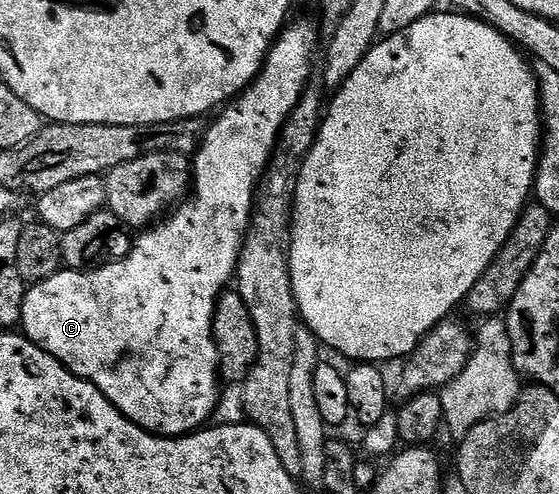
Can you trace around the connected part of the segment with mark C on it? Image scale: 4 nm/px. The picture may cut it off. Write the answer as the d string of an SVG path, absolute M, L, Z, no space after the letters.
M300 22L297 26L291 26L281 30L280 37L273 42L272 49L269 50L268 56L264 60L264 67L256 75L251 86L227 107L229 110L213 126L211 123L205 129L200 148L194 155L194 181L190 187L190 197L187 200L179 203L163 220L157 221L151 228L145 229L141 233L144 235L137 242L135 239L134 245L129 249L125 258L106 262L94 270L61 268L54 276L29 285L24 292L24 303L20 313L20 326L24 337L41 346L46 352L50 352L50 356L54 356L54 360L58 360L71 374L77 374L82 380L98 387L102 396L106 396L106 400L110 400L110 404L114 404L114 408L118 408L118 412L122 412L134 424L138 424L143 430L149 430L152 434L160 435L161 438L179 438L201 429L211 419L220 399L222 379L219 348L213 334L216 301L225 292L229 283L235 279L244 239L248 227L252 224L258 187L261 185L264 171L268 169L268 161L272 158L272 153L276 151L276 142L280 139L280 129L283 128L284 121L292 115L298 100L310 85L308 77L312 74L312 57L316 54L315 28L308 22Z

